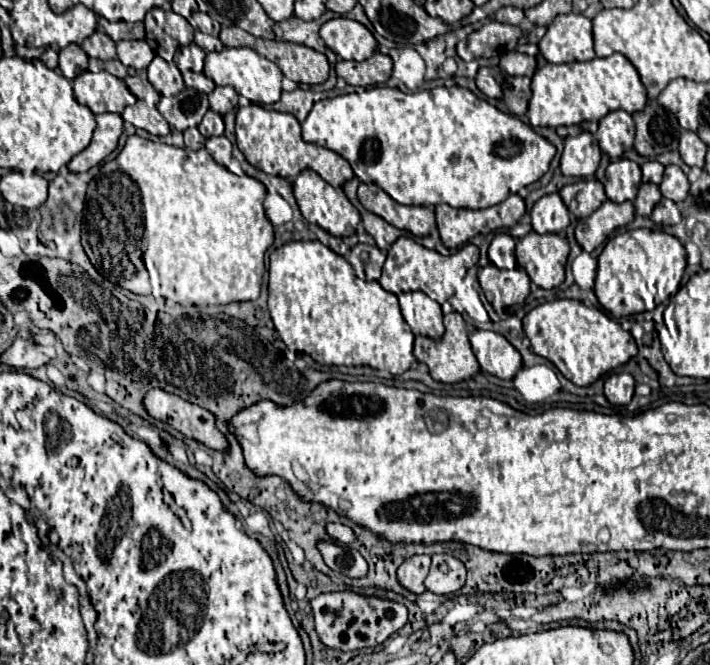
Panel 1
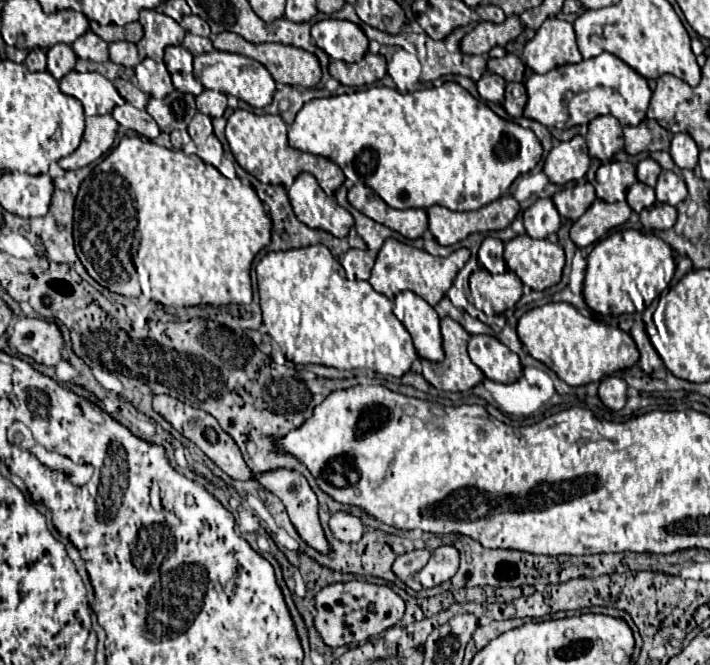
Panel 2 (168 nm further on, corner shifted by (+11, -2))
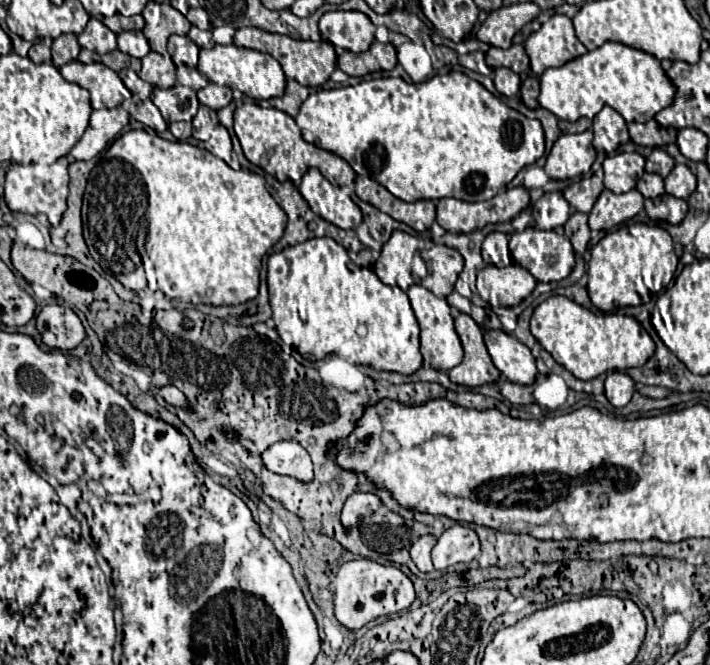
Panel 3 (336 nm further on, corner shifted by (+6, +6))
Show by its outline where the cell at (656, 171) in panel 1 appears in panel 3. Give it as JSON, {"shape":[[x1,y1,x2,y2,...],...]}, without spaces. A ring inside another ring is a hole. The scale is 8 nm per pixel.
{"shape":[[655,148,655,150,651,152,651,156,647,158,645,170,647,170,647,172,653,172,653,174,659,174,661,178,665,178,665,176,671,172,673,166,675,166,675,160,673,160,663,148]]}

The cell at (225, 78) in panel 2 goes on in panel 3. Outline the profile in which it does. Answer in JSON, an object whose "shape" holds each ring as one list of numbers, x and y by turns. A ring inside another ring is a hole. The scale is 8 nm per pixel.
{"shape":[[235,44,199,50,197,69,213,84,229,86,231,90,241,90,243,94,255,100,269,100,275,96,283,96,285,92,285,74,281,70,281,64,277,64,273,56,249,48,237,48]]}

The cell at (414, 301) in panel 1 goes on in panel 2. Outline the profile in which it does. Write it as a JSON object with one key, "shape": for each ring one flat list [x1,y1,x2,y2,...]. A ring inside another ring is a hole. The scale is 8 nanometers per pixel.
{"shape":[[400,292,394,300,394,314,410,332,420,358,430,362,444,360,440,318,436,310,414,292]]}

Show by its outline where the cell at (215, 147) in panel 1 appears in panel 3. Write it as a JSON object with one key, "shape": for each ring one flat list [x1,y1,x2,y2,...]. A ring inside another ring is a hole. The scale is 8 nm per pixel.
{"shape":[[217,126,211,134,211,138,205,142,205,148,209,152,213,152,215,156,219,156,221,160,225,162,231,162,231,152,233,152,233,146,231,146,231,138,229,138,229,132,225,130,225,126]]}

